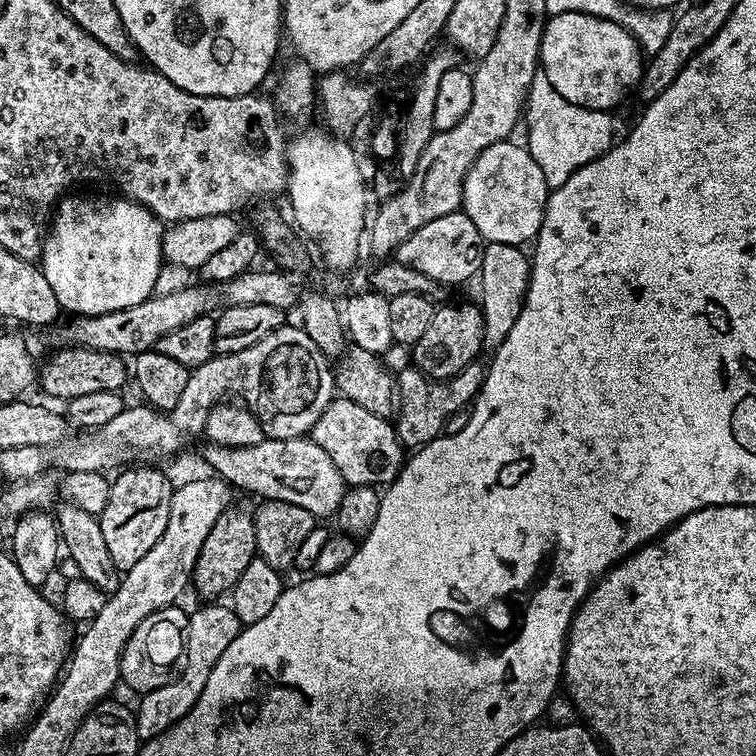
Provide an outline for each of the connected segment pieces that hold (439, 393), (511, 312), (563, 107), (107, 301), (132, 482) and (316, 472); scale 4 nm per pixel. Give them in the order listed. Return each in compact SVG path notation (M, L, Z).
M473 362L454 378L431 380L415 366L407 367L401 370L400 376L398 372L398 415L395 417L394 427L405 449L415 450L438 439L447 429L449 418L471 405L480 392L486 368L483 363L480 365L480 362Z
M487 243L483 250L480 283L480 317L483 322L483 346L481 351L488 356L496 352L505 341L506 335L514 328L518 314L524 305L528 292L528 279L531 276L531 261L519 245Z
M533 80L526 97L526 147L534 162L538 162L538 170L542 170L542 178L546 178L549 189L562 186L562 182L566 182L574 170L594 162L612 147L612 120L608 116L611 115L607 111L599 112L566 102L548 80Z
M127 198L96 205L68 199L59 201L56 232L45 235L38 261L44 270L43 283L56 295L61 309L68 314L97 316L138 306L153 295L164 246L162 224L156 215Z
M128 466L119 473L117 480L110 483L110 498L106 498L106 506L102 510L99 522L102 526L102 538L106 538L106 550L110 552L110 562L123 574L129 572L137 562L146 558L150 550L154 550L154 542L162 538L166 530L166 522L170 518L170 502L174 484L168 481L164 472L159 472L156 466Z
M266 438L254 446L237 448L227 448L211 442L205 445L205 462L216 471L213 473L219 479L233 489L241 488L260 500L277 500L302 506L302 510L310 510L310 514L317 518L335 517L346 485L330 454L326 454L310 438Z

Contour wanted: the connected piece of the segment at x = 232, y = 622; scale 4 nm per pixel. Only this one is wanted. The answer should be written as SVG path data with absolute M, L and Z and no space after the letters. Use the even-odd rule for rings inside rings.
M204 602L201 608L188 617L188 629L184 631L184 655L178 671L168 683L158 686L158 690L150 690L139 697L140 705L134 708L136 734L141 741L152 740L161 736L170 726L174 726L198 702L202 694L202 686L206 686L206 678L210 678L210 670L214 670L218 658L222 658L226 646L234 642L242 627L234 610L224 602Z

